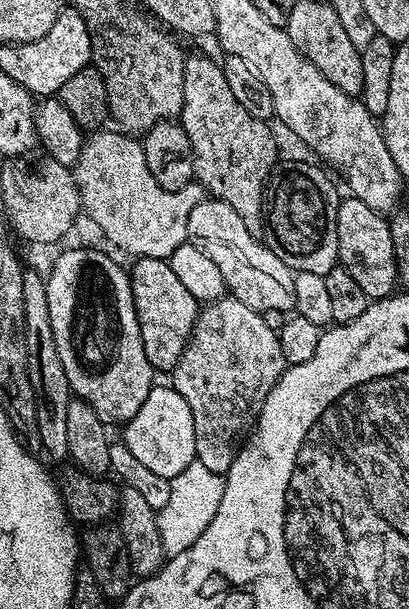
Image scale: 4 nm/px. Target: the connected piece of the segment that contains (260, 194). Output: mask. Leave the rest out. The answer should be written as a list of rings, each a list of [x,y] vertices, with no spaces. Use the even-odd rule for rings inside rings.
[[[189,54],[184,60],[183,69],[183,109],[178,122],[190,137],[192,156],[194,157],[194,179],[204,188],[211,198],[222,199],[238,217],[242,217],[242,225],[255,232],[258,227],[258,205],[264,201],[264,185],[268,174],[278,162],[276,156],[276,139],[272,136],[269,124],[258,117],[250,117],[230,90],[221,64],[204,55]]]

